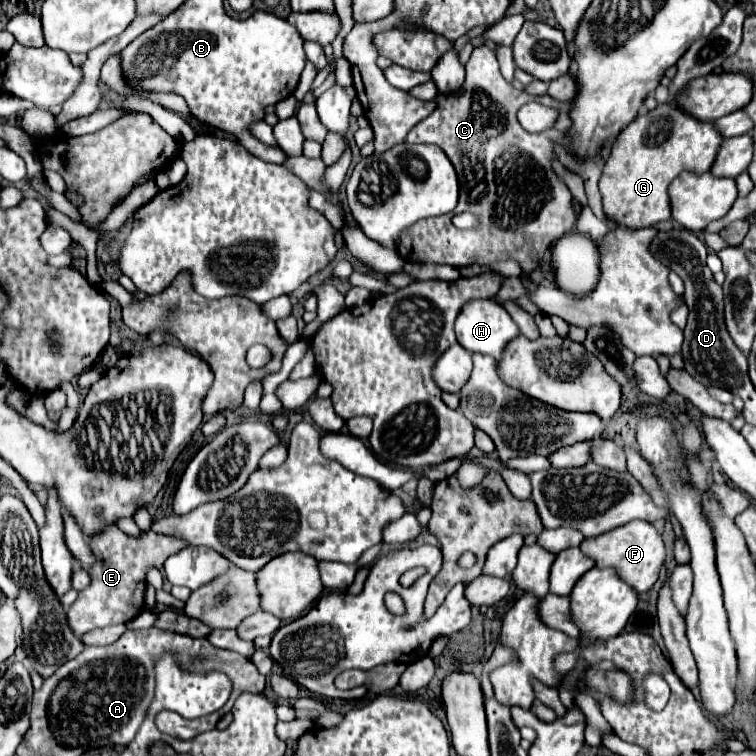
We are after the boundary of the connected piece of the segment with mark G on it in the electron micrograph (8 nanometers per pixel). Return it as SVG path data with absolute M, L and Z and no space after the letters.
M671 103L659 105L657 109L649 111L647 115L639 115L631 125L627 125L619 137L613 141L611 155L605 161L603 175L599 181L599 191L603 197L603 213L607 219L611 219L617 225L625 225L627 229L643 229L651 227L655 223L671 219L671 207L669 207L669 195L667 187L669 183L681 173L681 171L691 171L691 173L707 173L717 157L719 145L723 137L715 133L713 123L701 123L689 115L685 115L681 109L677 109Z

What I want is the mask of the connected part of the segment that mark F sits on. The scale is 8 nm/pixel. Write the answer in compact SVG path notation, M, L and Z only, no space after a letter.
M633 521L627 525L621 525L619 529L613 529L611 533L603 533L603 537L585 539L579 549L595 561L595 567L613 567L619 577L631 585L637 593L649 591L661 571L661 565L665 561L665 545L657 529L647 521Z

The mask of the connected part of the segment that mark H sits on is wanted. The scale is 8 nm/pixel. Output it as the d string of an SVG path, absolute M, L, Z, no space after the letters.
M471 299L463 305L461 313L455 321L455 333L461 347L465 347L471 353L483 353L491 355L493 359L499 359L503 353L503 345L519 335L517 325L511 321L511 315L493 299Z

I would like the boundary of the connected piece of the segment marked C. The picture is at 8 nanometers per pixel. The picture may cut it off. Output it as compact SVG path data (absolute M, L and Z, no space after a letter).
M477 47L473 49L467 65L467 77L459 93L453 95L437 95L437 109L419 121L407 135L407 143L435 143L439 145L447 157L451 159L457 175L459 175L459 203L453 211L453 215L469 211L475 213L479 219L477 229L455 229L451 223L453 215L439 215L439 217L427 217L419 219L415 225L407 227L399 235L397 251L403 257L403 261L419 261L419 263L445 263L451 267L467 267L473 263L479 265L491 265L497 261L507 261L513 259L521 265L523 273L535 271L541 261L545 251L557 241L561 235L569 233L575 227L575 213L571 209L571 193L565 183L561 183L551 169L551 157L555 157L551 141L563 145L567 153L571 151L569 147L569 137L565 131L571 127L569 119L569 107L571 103L563 103L559 107L559 117L555 125L549 131L541 133L527 133L521 129L517 121L517 111L529 103L537 101L537 97L531 97L523 91L517 91L511 83L507 83L499 71L499 63L495 53L489 47Z

